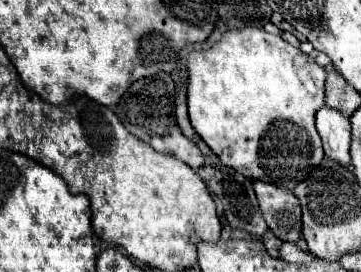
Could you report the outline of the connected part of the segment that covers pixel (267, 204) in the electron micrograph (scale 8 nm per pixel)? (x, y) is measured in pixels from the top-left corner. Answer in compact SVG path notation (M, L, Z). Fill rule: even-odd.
M253 180L253 188L259 200L259 208L267 226L285 242L297 242L301 236L301 206L299 198L283 188L269 182Z

